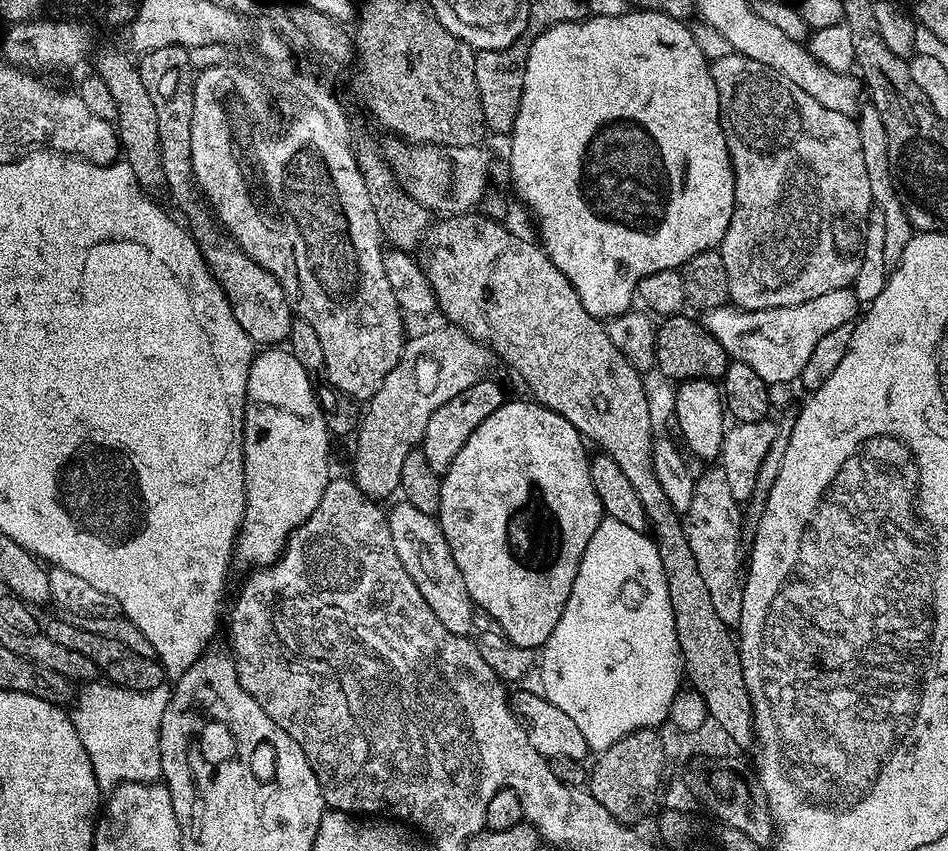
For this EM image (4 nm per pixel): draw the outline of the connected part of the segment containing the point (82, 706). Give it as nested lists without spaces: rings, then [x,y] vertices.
[[[98,680],[79,689],[70,715],[74,730],[78,730],[78,738],[90,756],[91,768],[101,791],[110,792],[122,783],[155,783],[161,777],[161,724],[170,696],[171,689],[166,686],[138,692]]]

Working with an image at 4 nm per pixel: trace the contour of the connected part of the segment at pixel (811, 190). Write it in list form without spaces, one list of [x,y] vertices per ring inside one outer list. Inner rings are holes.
[[[733,51],[728,57],[711,61],[711,65],[714,86],[718,86],[720,121],[726,134],[726,146],[734,170],[734,210],[730,226],[718,245],[722,262],[726,262],[726,282],[730,282],[729,301],[745,312],[785,308],[810,302],[810,298],[818,298],[818,294],[827,294],[830,290],[849,287],[858,274],[858,266],[862,266],[864,228],[868,225],[868,213],[874,207],[870,194],[870,178],[866,178],[866,161],[862,158],[862,138],[858,138],[855,119],[846,114],[838,114],[838,110],[826,110],[822,102],[814,102],[814,98],[810,98],[806,90],[794,86],[790,78],[778,74],[778,70],[770,66],[762,66],[762,62],[754,62],[754,58],[740,55],[739,52]]]

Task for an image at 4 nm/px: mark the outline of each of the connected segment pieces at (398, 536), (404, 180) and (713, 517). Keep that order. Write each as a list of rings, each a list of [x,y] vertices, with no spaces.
[[[406,502],[399,503],[387,509],[390,538],[398,554],[398,562],[402,562],[402,566],[406,566],[406,574],[414,578],[414,586],[418,586],[418,594],[426,598],[426,606],[434,610],[434,618],[438,618],[438,622],[442,622],[450,634],[468,636],[472,628],[474,605],[466,590],[466,582],[462,582],[458,562],[454,562],[454,554],[450,554],[450,546],[442,534],[439,519],[422,514],[422,510]]]
[[[392,138],[392,141],[388,144],[388,149],[383,149],[382,155],[388,164],[392,168],[392,173],[397,176],[400,185],[404,192],[408,196],[414,198],[416,202],[423,205],[424,208],[428,209],[431,213],[436,214],[436,211],[444,212],[440,214],[464,214],[469,210],[467,208],[475,209],[480,203],[480,195],[489,187],[488,184],[488,156],[484,152],[479,152],[481,149],[479,147],[473,146],[471,148],[441,148],[435,144],[413,144],[411,142],[405,142],[399,138]]]
[[[712,466],[702,476],[695,479],[692,504],[684,513],[682,523],[690,550],[697,559],[698,571],[704,579],[706,590],[713,601],[718,618],[731,629],[737,629],[742,616],[742,556],[740,560],[740,540],[742,538],[741,503],[730,491],[730,482],[722,466]]]

